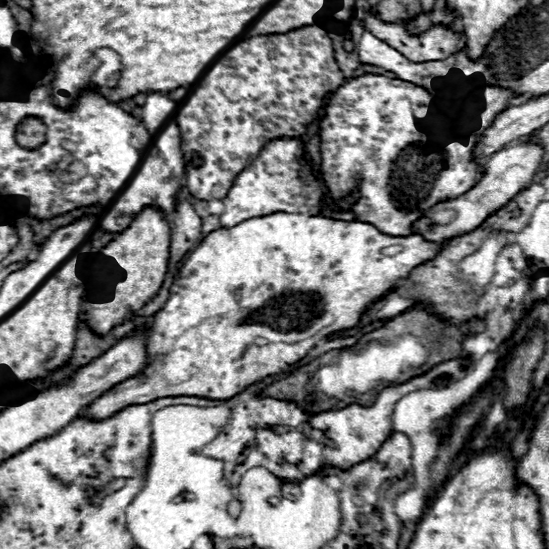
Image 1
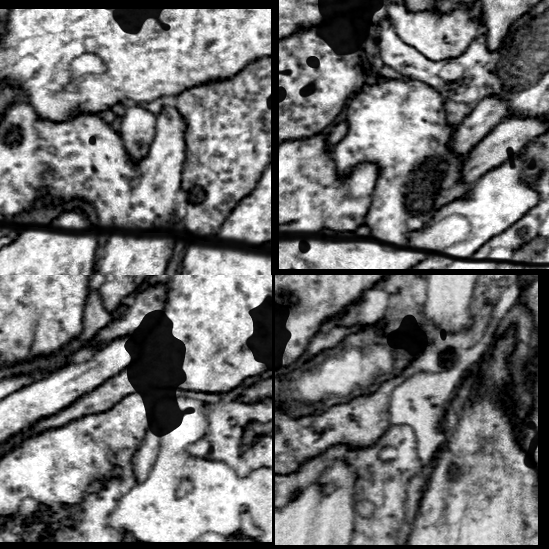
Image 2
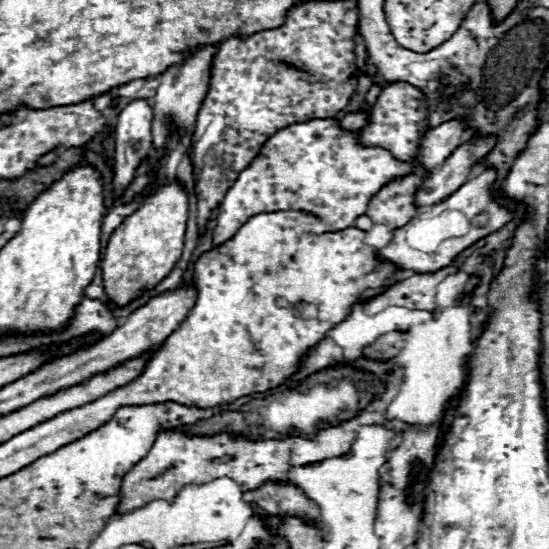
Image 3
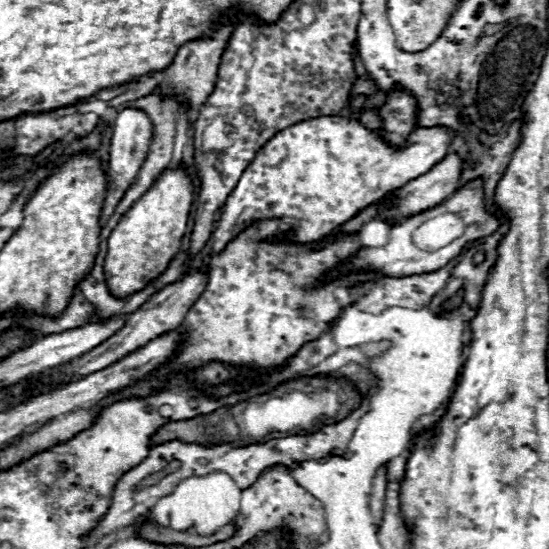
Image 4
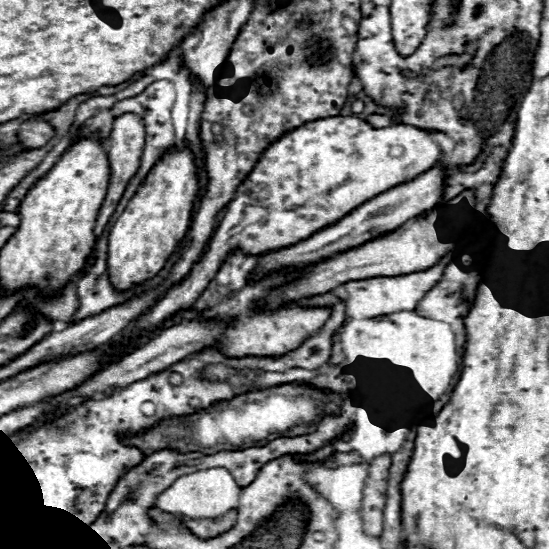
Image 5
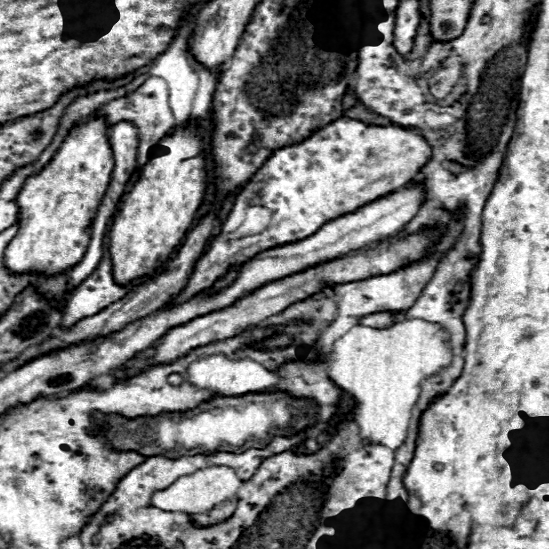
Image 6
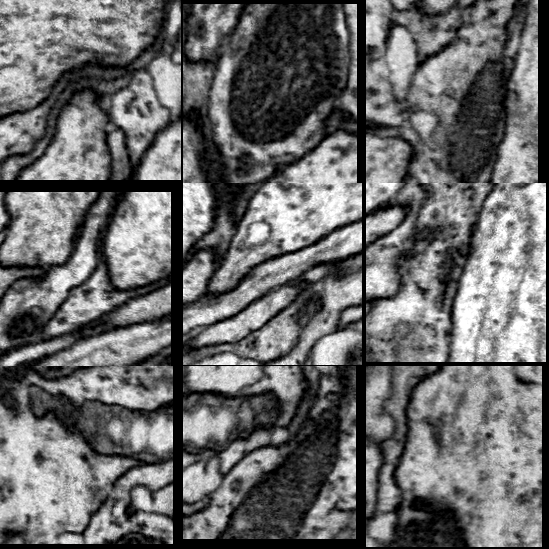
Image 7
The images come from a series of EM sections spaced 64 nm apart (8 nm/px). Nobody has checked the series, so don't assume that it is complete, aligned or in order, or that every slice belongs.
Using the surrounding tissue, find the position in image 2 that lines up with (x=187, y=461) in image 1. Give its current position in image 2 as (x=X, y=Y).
(x=188, y=457)

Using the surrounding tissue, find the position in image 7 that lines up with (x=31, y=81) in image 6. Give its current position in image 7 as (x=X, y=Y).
(x=29, y=75)

